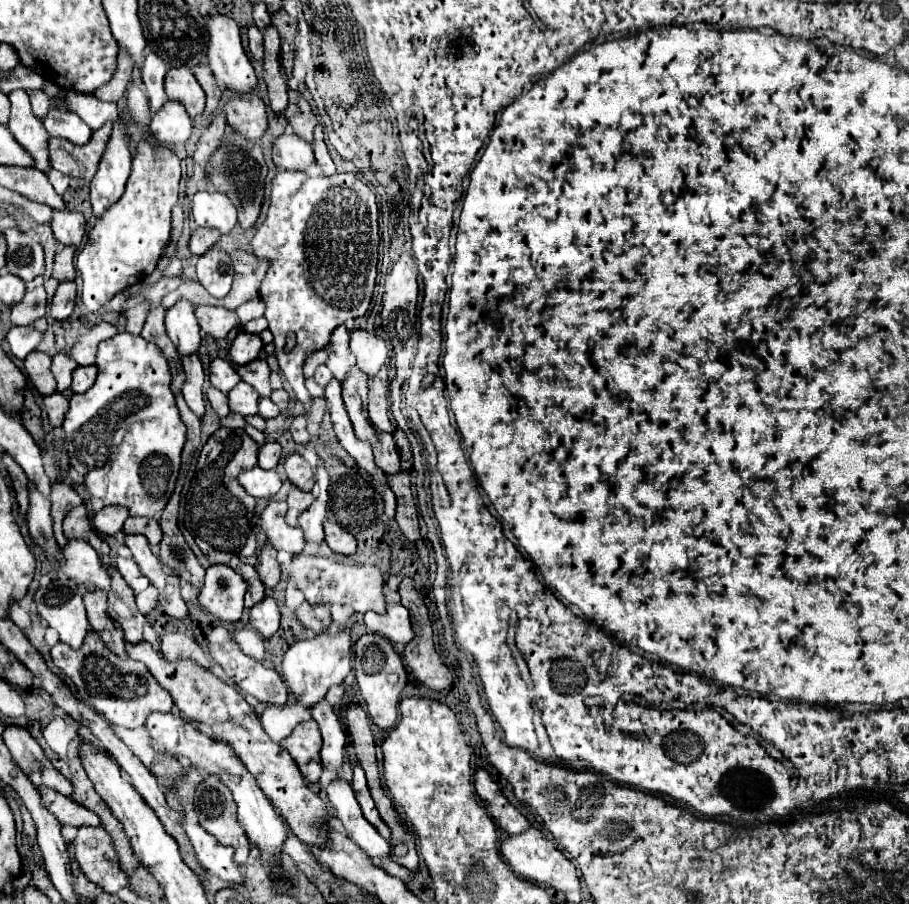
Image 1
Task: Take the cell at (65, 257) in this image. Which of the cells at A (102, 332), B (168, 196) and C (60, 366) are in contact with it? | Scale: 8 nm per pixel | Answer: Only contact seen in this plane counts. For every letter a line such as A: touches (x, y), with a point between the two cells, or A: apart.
A: apart
B: touches (74, 263)
C: apart

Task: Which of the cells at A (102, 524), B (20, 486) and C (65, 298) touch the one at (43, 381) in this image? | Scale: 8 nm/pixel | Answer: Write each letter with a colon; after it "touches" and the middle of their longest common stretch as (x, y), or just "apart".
A: apart
B: apart
C: apart

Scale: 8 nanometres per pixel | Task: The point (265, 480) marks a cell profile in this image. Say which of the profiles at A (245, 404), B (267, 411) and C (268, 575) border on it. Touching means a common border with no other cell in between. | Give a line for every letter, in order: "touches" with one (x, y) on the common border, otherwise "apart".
A: apart
B: apart
C: apart

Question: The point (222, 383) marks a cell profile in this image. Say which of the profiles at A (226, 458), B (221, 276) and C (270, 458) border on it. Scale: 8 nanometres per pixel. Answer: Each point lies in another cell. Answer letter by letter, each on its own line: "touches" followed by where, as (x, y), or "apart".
A: apart
B: apart
C: apart

